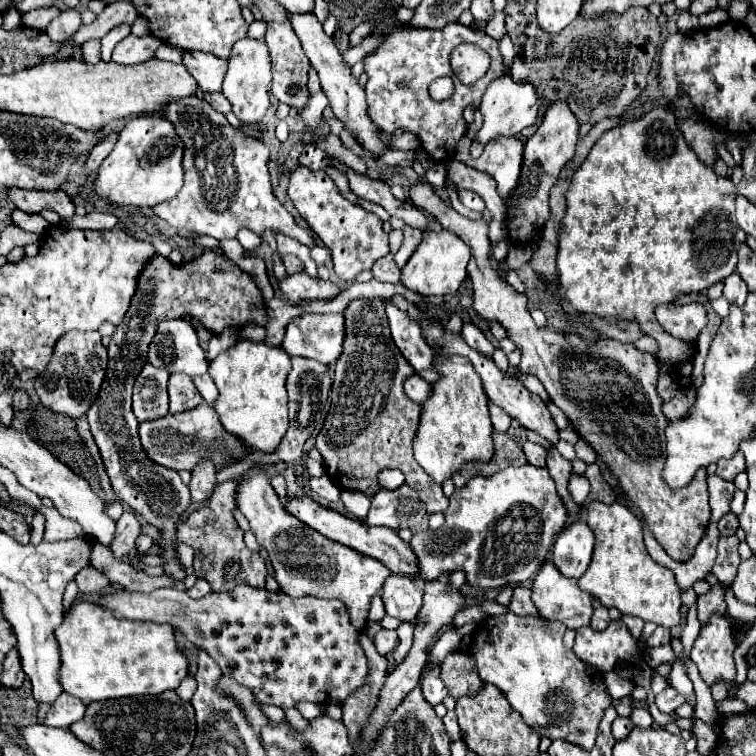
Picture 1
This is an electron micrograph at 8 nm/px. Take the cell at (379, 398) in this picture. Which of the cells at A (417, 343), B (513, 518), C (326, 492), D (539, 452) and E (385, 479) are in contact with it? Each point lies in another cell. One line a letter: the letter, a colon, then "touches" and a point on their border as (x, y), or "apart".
A: touches (395, 343)
B: touches (448, 504)
C: touches (334, 481)
D: apart
E: touches (390, 468)

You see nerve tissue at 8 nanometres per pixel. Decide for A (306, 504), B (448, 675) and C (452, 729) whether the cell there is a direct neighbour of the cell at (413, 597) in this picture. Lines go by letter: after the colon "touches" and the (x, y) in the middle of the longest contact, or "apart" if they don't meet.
A: touches (404, 575)
B: apart
C: apart

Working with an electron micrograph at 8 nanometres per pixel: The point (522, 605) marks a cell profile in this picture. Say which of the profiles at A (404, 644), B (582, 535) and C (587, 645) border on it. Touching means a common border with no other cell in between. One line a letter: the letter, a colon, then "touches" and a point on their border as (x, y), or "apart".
A: apart
B: apart
C: apart

